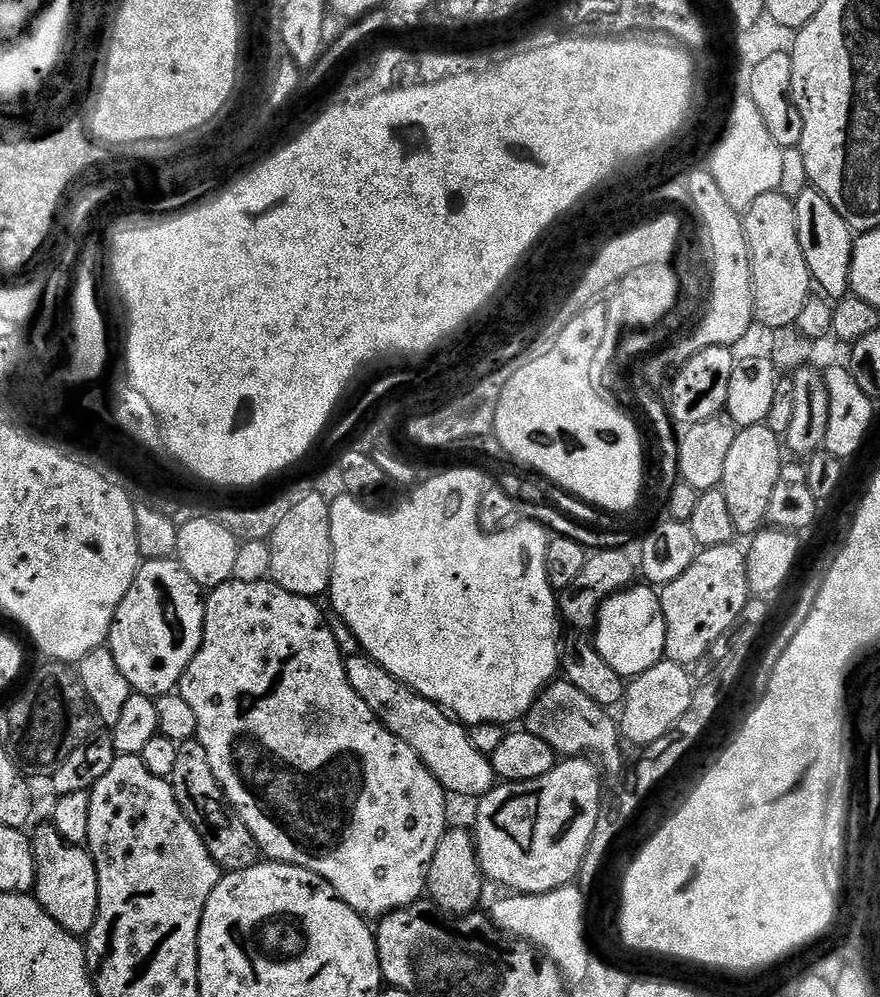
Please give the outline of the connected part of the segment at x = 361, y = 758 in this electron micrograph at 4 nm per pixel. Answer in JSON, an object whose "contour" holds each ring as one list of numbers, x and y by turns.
{"contour":[[230,579,211,589,204,601,204,633,200,649,185,670,178,691,182,698,186,698,186,702,190,702,190,707,198,717,196,739,202,746,206,746,214,778,218,778,228,803,236,809,242,822,246,822,250,834,254,834,261,853,269,861,293,864,318,874,336,888,339,896,359,916,383,918,393,912,411,908,425,895,428,864,434,858,434,850,438,850,438,842,450,824,449,797,434,774,430,774,428,767,418,758,418,754,414,754,414,750,410,750,410,746,406,746,402,738,395,736,374,714,374,710,370,710,370,706,362,702,362,698,358,698,354,686,350,686,350,678,346,678,346,657,338,650,338,642,328,625,325,609,320,609,316,604,319,603,315,599,282,590,282,586,273,584,271,579,258,582]]}

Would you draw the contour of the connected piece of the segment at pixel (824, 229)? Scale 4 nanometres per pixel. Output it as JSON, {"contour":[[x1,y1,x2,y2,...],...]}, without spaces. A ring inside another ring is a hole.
{"contour":[[814,187,802,190,796,202,798,218,798,242,802,242,802,255,806,257,806,266,810,266,815,287,825,297,843,298,850,292,852,282,852,245,854,233,851,226,826,202,824,195]]}

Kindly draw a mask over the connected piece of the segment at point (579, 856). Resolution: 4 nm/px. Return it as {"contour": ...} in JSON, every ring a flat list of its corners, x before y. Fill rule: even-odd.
{"contour":[[564,758,542,778,530,782,497,783,485,796,479,797,476,808,476,853,480,859,480,871,492,880,516,894,540,896,556,888,571,885,579,877,584,855,590,846,595,824,600,816,602,772,591,759]]}

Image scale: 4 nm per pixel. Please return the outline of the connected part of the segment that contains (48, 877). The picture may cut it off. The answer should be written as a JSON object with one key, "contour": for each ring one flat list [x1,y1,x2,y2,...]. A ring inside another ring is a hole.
{"contour":[[44,822,36,833,31,833,30,839,32,853,36,859,36,886,34,889,36,900,46,910,46,914,50,914,50,918,54,918,54,922,58,922,58,926,62,926,72,936,87,937,88,931,98,918,98,874,87,847,66,842,66,838,62,838,62,834,58,834,58,830,48,822]]}

